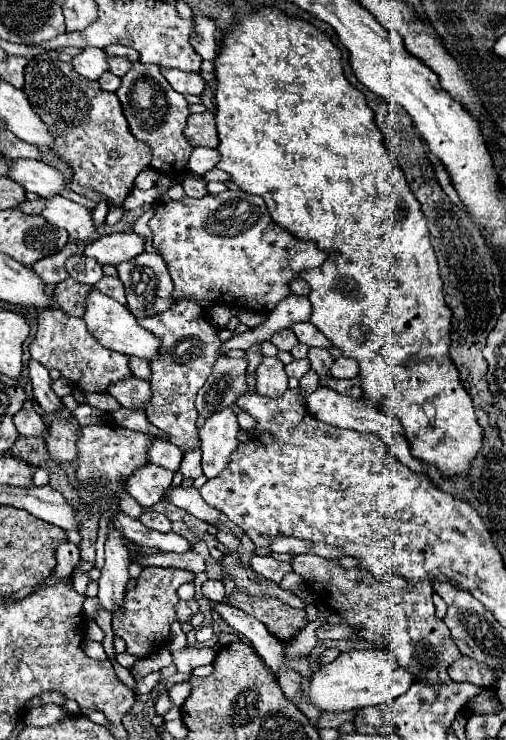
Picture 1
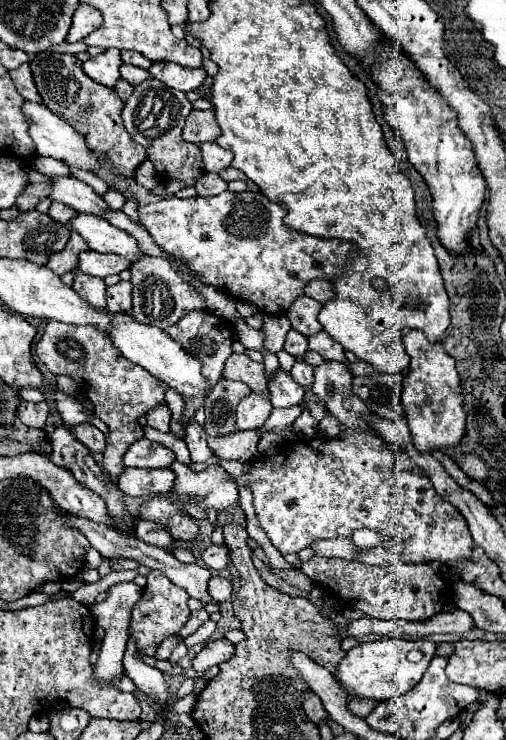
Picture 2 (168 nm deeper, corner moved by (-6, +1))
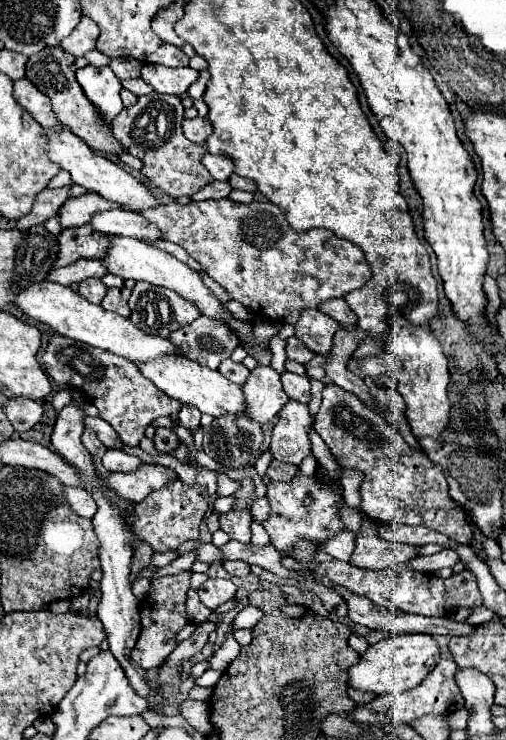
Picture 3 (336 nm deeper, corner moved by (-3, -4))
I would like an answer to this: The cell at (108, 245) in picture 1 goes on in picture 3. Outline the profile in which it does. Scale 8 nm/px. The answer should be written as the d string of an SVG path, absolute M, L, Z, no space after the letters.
M79 259L69 267L53 269L47 275L47 279L61 283L61 285L71 285L71 283L81 283L83 279L89 279L89 277L101 279L105 273L107 273L107 269L99 259Z

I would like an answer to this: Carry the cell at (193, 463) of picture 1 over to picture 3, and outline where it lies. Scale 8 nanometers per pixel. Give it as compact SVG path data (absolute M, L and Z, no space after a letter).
M183 405L183 409L179 411L179 421L181 421L179 425L185 427L185 429L189 429L191 433L195 429L199 429L199 419L201 419L201 411L199 409L193 409L189 405Z

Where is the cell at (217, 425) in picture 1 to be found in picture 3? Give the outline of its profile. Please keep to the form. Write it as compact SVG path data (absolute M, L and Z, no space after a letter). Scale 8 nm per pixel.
M255 367L243 385L245 393L245 415L259 425L271 423L281 407L287 403L287 393L281 385L281 375L273 367Z

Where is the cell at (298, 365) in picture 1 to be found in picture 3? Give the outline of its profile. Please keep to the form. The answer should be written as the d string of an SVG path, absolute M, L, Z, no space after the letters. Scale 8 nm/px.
M285 371L281 375L281 381L283 381L283 389L285 393L295 399L295 401L301 401L301 403L307 403L311 399L311 383L309 383L309 377L307 375L297 375L297 373L289 373Z

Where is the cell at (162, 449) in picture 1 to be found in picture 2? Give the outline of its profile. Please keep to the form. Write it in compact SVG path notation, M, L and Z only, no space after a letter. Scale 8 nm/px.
M142 438L130 446L122 462L124 466L130 466L130 468L166 468L174 462L174 452L164 448L158 442L150 442Z

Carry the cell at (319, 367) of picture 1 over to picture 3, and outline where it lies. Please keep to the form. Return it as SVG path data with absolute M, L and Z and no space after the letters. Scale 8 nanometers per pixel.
M333 383L325 385L321 393L323 401L319 413L315 415L313 429L321 435L343 467L353 467L365 473L361 483L361 511L367 513L367 517L383 523L425 525L457 543L467 545L473 533L465 511L451 501L447 493L449 487L441 467L429 461L425 451L411 449L405 439L357 395Z

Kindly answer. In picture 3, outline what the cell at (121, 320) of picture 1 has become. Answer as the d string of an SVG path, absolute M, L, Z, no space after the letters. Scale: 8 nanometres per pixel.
M185 355L177 357L159 357L157 361L145 361L137 363L137 369L155 383L165 395L177 399L183 405L193 405L201 413L209 413L213 417L219 417L223 413L245 413L245 397L239 385L233 385L229 379L225 379L219 371L213 371L205 365L199 365L197 361L187 359Z

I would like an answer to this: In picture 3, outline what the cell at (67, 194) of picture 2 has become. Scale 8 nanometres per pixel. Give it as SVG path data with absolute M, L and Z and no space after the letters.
M115 209L115 211L101 211L93 215L89 225L105 235L125 235L125 237L135 237L135 239L161 239L159 229L145 221L139 213L127 211L127 209Z

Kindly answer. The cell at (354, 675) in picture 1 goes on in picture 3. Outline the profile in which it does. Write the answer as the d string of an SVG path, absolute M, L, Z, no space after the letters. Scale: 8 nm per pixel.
M409 633L409 635L389 637L375 645L369 645L369 649L361 655L359 663L347 669L347 683L359 691L375 695L401 693L417 687L427 677L427 673L437 665L439 659L441 659L439 645L431 635Z

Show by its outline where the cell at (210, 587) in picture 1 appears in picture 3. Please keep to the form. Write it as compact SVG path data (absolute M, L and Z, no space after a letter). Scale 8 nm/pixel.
M207 579L205 585L199 587L199 597L203 605L215 609L235 597L235 585L229 579Z

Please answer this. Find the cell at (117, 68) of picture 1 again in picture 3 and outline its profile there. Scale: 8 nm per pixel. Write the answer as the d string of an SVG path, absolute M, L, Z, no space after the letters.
M129 79L129 81L123 81L123 87L125 89L129 89L133 95L149 95L153 89L151 89L151 85L147 85L143 79Z

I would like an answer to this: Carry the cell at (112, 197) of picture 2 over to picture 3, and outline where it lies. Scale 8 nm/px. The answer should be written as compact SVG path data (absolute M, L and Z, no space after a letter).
M85 193L81 197L69 199L61 209L59 209L59 221L61 227L81 227L85 223L91 221L91 217L99 211L107 211L107 209L117 209L121 205L105 201L101 195L97 193Z

